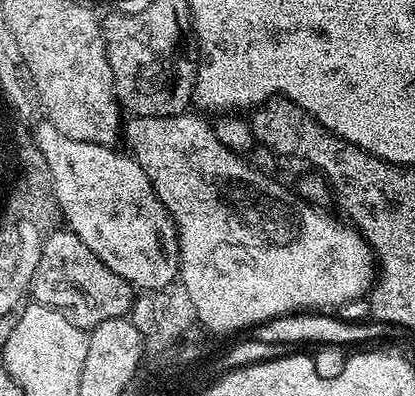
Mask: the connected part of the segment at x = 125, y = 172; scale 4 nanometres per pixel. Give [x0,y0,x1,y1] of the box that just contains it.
[33,121,179,293]

